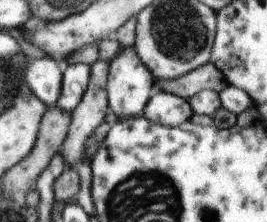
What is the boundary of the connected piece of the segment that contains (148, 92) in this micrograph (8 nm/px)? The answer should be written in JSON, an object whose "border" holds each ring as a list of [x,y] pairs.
{"border":[[[135,45],[121,46],[119,53],[110,61],[110,79],[108,80],[110,109],[119,117],[143,116],[147,104],[157,90],[155,80],[149,67],[141,61]]]}

